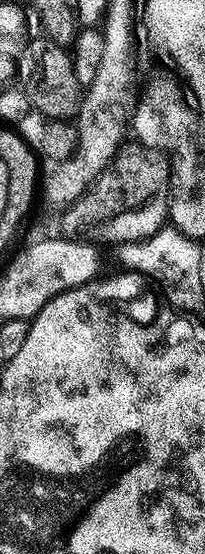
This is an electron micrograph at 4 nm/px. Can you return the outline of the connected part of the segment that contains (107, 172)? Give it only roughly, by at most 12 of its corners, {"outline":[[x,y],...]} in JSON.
{"outline":[[120,152],[63,211],[103,248],[168,222],[168,164]]}

